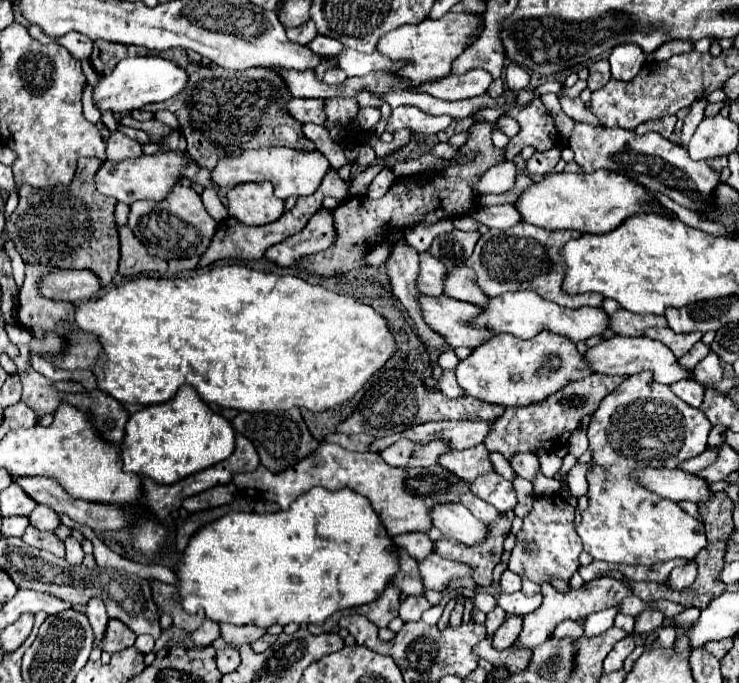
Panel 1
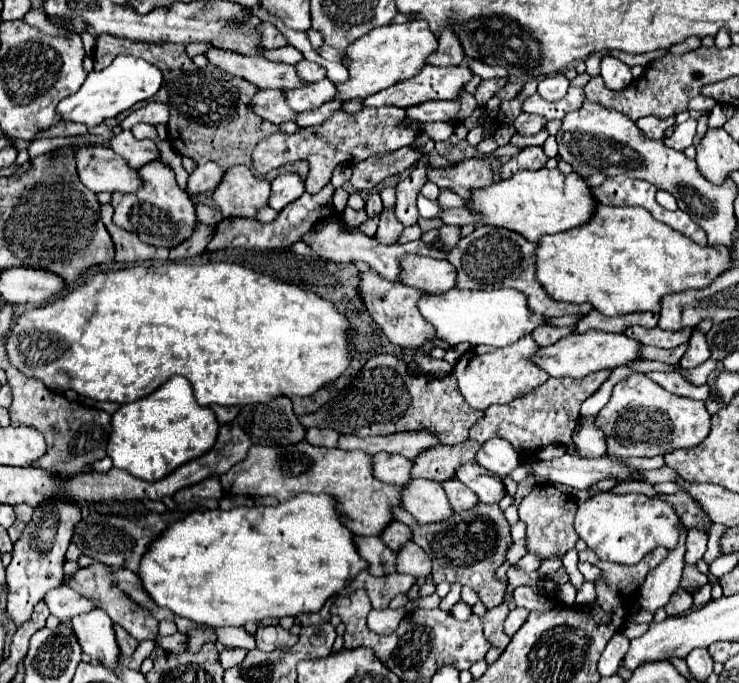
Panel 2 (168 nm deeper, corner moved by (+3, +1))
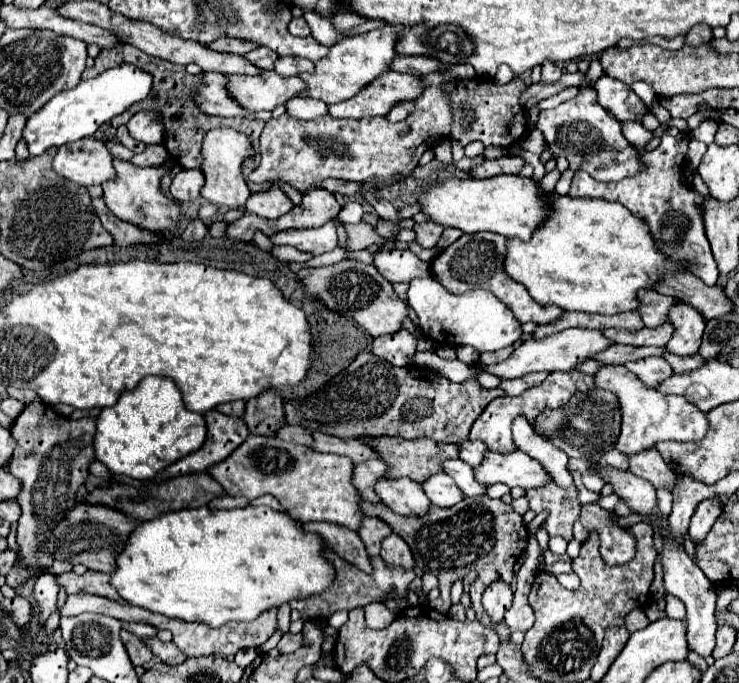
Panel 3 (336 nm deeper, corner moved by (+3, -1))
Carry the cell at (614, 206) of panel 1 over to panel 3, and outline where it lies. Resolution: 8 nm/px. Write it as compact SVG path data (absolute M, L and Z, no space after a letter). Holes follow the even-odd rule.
M497 175L493 179L437 179L429 185L425 193L417 199L421 213L427 215L431 223L437 223L441 227L455 227L461 229L463 233L479 233L479 231L491 231L499 233L505 237L519 237L519 239L529 239L531 231L541 223L541 219L547 217L547 201L543 197L545 193L541 191L539 183L533 179L523 179L519 175Z

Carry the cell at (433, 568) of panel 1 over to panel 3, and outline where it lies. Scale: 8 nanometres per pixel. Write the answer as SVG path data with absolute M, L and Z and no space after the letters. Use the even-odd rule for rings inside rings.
M391 533L389 537L385 537L381 541L381 557L387 565L397 565L397 567L407 567L413 569L415 561L411 555L411 549L407 547L407 543L403 543L403 539L399 539L399 535Z

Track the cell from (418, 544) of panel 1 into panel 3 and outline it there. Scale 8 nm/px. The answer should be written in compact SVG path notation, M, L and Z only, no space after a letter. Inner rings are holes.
M365 517L357 529L357 535L363 539L363 545L369 555L379 555L381 539L385 539L391 533L393 531L381 519L375 519L375 517Z

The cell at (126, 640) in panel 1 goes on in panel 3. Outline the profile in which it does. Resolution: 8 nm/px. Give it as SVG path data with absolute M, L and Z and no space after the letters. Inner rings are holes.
M121 631L121 639L123 639L123 643L125 643L125 649L127 649L133 665L145 665L147 661L153 659L153 653L151 653L151 649L145 645L143 639L135 637L135 635L129 633L129 631Z

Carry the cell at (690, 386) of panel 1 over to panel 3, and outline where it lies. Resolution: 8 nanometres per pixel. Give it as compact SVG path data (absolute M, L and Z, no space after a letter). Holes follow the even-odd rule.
M645 357L639 361L625 363L625 367L633 371L647 387L657 387L659 383L663 383L663 379L673 373L671 365L663 357Z

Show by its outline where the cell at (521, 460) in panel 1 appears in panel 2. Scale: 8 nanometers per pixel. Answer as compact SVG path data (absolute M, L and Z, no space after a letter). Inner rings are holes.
M495 437L481 445L477 453L477 463L491 473L497 473L499 477L505 477L521 463L521 455L513 449L509 441Z

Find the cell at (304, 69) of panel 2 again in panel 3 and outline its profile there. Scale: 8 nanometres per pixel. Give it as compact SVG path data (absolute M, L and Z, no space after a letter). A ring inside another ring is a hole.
M279 57L275 61L275 73L281 77L289 77L289 75L299 75L305 71L311 71L313 63L309 59L303 57Z

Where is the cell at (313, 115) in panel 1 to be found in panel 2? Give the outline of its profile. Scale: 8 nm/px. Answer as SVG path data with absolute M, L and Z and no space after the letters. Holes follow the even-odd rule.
M259 89L259 93L253 97L251 107L255 113L271 123L285 123L285 121L295 121L297 113L287 105L287 97L283 91L273 91L273 89Z

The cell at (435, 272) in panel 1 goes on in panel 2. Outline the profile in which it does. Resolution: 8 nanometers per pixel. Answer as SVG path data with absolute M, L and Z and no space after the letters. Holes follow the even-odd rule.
M337 221L329 223L329 225L323 225L319 229L313 229L309 231L307 235L303 235L303 239L317 255L329 259L329 261L335 261L335 263L355 263L355 261L363 261L367 263L375 273L379 273L381 277L393 281L393 283L399 283L401 279L401 263L399 259L403 255L425 255L425 257L445 257L443 253L439 253L437 249L429 249L427 245L423 245L423 241L411 241L411 243L405 243L405 245L381 245L377 239L371 239L359 231L345 231L337 225Z

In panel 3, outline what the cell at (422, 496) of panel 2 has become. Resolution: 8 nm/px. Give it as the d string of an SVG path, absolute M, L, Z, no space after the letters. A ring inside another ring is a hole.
M383 477L375 483L375 493L397 515L423 515L431 505L427 495L423 495L423 487L411 479Z

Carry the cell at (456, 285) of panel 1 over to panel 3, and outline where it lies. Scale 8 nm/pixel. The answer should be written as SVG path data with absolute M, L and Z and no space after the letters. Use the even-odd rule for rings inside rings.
M381 249L381 251L373 253L373 265L391 283L397 283L397 281L409 283L413 277L431 275L431 263L421 261L409 249L407 251Z

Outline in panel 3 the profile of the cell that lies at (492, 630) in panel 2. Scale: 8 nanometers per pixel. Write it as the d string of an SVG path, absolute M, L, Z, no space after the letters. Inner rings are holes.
M495 581L485 589L483 595L483 607L487 611L487 615L491 617L491 621L501 621L503 613L507 611L507 607L511 607L511 599L513 599L513 591L509 583L503 581Z

